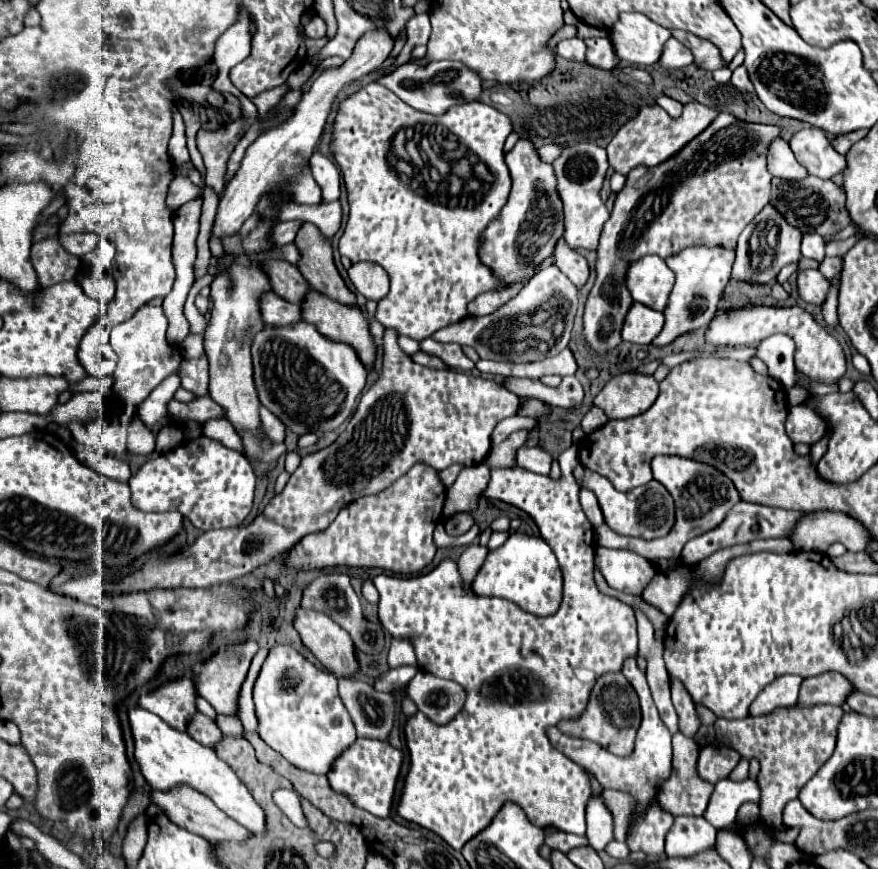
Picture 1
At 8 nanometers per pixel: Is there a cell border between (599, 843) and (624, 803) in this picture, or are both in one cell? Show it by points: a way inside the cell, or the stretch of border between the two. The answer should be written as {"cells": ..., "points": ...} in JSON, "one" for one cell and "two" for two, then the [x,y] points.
{"cells":"two","points":[[602,793],[605,804],[614,818],[616,841]]}

